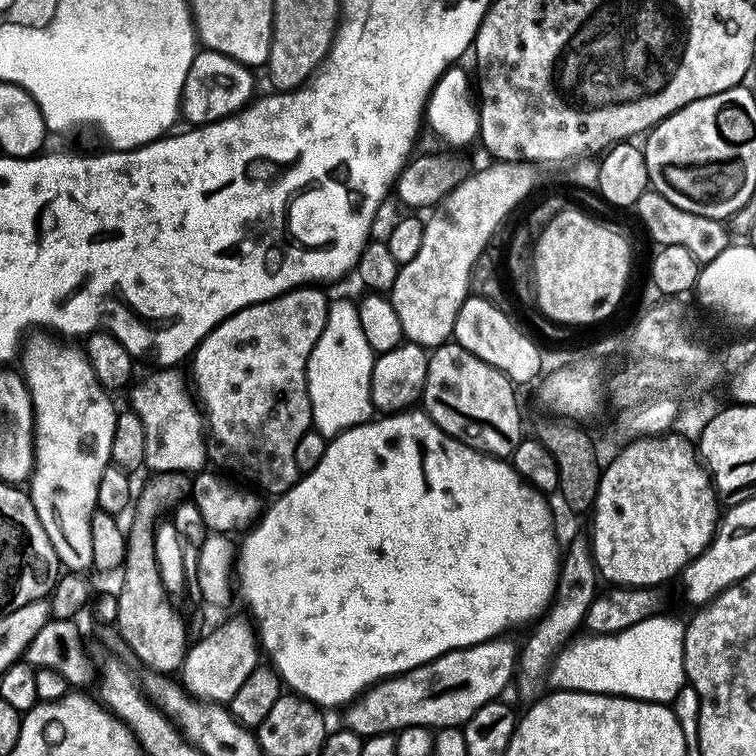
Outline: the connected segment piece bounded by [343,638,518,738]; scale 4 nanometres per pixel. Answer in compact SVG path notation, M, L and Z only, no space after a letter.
M497 638L455 648L400 676L379 680L347 705L343 723L362 738L417 728L460 728L474 718L482 706L501 699L505 695L504 687L513 683L518 644L508 639Z

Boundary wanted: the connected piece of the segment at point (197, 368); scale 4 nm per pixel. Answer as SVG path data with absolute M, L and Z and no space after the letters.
M301 286L266 302L246 306L214 326L190 357L191 383L193 380L197 390L204 392L202 415L206 421L211 463L225 473L235 474L261 493L279 494L290 490L290 486L297 484L302 475L298 462L294 462L294 450L302 434L312 428L308 359L322 330L326 330L330 296L324 292L327 291L320 286Z

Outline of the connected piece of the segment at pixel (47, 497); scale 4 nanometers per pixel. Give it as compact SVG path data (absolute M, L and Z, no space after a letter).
M32 334L23 341L18 353L18 368L32 395L36 423L36 461L32 467L32 479L27 481L26 491L32 497L38 522L42 522L42 530L46 530L46 535L50 537L50 546L54 546L54 554L58 554L61 567L70 572L87 573L92 568L94 558L90 522L98 511L98 482L102 478L102 470L112 464L118 408L112 405L113 397L108 389L100 385L98 378L94 378L94 370L87 355L81 349L79 352L72 344L75 343L65 342L52 334Z

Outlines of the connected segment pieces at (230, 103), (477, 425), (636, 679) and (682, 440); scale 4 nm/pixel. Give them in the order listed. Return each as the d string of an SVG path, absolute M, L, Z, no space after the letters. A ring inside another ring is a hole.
M197 51L194 62L190 62L190 70L186 74L186 82L182 86L180 99L180 114L192 126L213 124L243 110L253 99L252 91L256 88L256 80L252 77L253 69L246 64L240 64L226 54Z
M449 342L431 349L422 408L438 427L446 430L446 434L458 438L463 444L477 448L480 452L485 452L487 456L508 458L511 457L522 438L520 404L516 401L516 392L518 392L517 385L513 384L510 378L506 378L502 370L494 370L494 366L482 362L482 358L474 358L470 350L466 350L458 343Z
M664 615L648 616L620 633L584 634L569 640L568 645L554 658L548 671L548 684L562 692L610 694L671 705L676 695L686 687L686 624L683 619L675 620Z
M661 434L658 436L641 436L623 445L624 448L612 461L603 465L600 474L600 485L596 500L592 503L590 519L592 519L592 532L590 539L592 545L592 557L596 563L596 570L601 581L609 580L607 583L622 588L655 588L663 586L667 580L672 580L683 573L691 560L698 558L702 550L706 550L708 543L712 541L712 535L716 533L716 525L720 523L722 515L721 505L718 503L716 489L712 486L712 478L708 475L708 469L700 463L697 449L684 436L672 436L673 434Z

